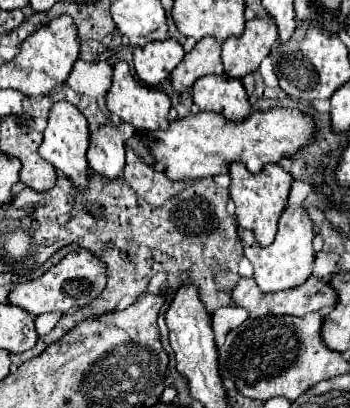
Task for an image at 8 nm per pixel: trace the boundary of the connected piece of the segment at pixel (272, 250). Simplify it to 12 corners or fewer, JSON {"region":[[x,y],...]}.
{"region":[[286,206],[274,242],[240,236],[262,292],[304,284],[314,268],[314,222]]}

